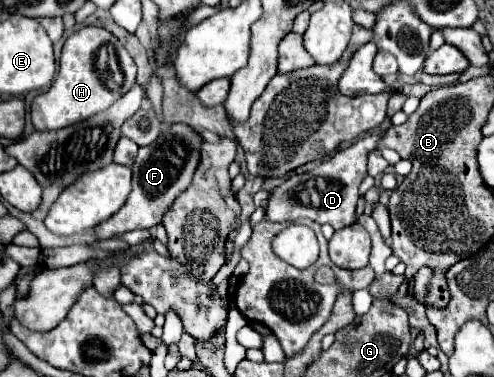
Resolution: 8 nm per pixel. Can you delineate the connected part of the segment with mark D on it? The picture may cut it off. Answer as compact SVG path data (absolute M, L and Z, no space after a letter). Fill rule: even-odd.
M366 135L364 139L358 139L350 147L338 151L334 157L314 167L310 173L292 175L282 185L274 187L264 205L266 221L278 223L278 221L294 221L298 217L306 217L316 223L330 223L334 229L342 229L356 223L358 189L368 173L366 155L368 151L376 149L376 139L380 139L380 135Z

